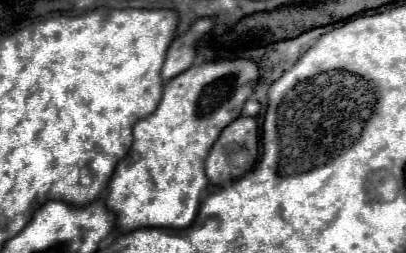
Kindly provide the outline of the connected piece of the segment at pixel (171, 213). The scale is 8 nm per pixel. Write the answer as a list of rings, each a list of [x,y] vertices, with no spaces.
[[[217,58],[211,62],[201,62],[197,66],[191,66],[189,70],[181,72],[179,76],[171,78],[165,84],[163,98],[157,110],[135,124],[133,146],[129,154],[117,164],[115,174],[109,182],[109,194],[105,198],[105,204],[109,206],[109,210],[117,214],[117,226],[123,232],[145,228],[145,226],[185,228],[189,226],[189,222],[193,222],[199,208],[199,194],[209,184],[205,174],[205,158],[213,142],[219,138],[221,130],[229,122],[241,116],[243,104],[253,94],[257,82],[259,82],[259,66],[255,60]]]

